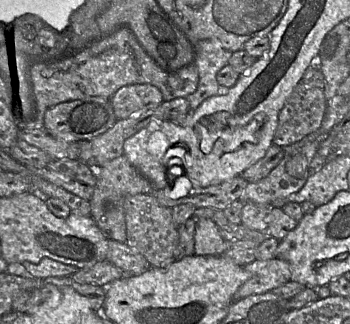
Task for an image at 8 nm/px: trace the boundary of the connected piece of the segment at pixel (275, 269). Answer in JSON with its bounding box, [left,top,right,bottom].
[234,257,291,301]

